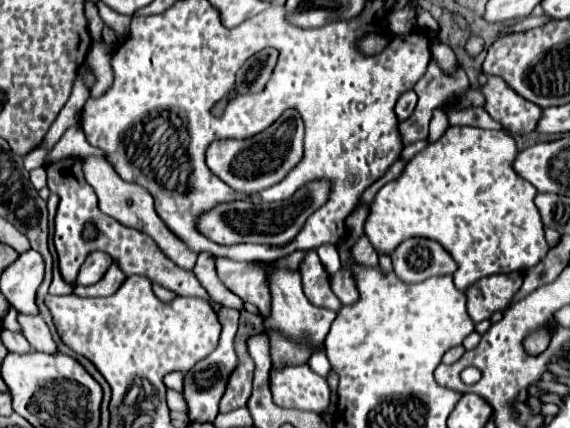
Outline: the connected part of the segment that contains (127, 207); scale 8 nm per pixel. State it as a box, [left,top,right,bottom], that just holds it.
[81,155,197,271]

